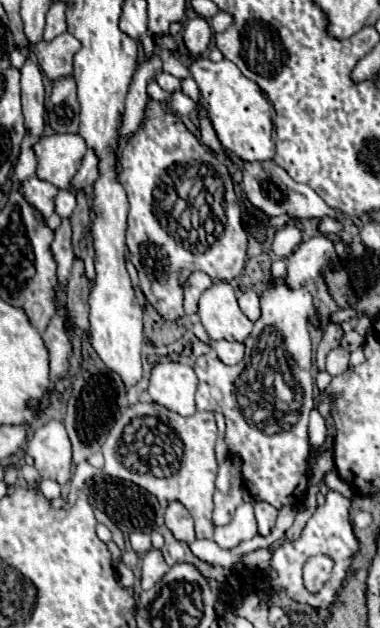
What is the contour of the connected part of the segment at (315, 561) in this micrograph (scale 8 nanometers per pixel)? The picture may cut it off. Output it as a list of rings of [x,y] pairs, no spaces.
[[[318,555],[318,557],[310,557],[308,563],[304,565],[304,585],[308,587],[308,591],[318,591],[324,581],[328,581],[328,575],[332,571],[332,559]]]

